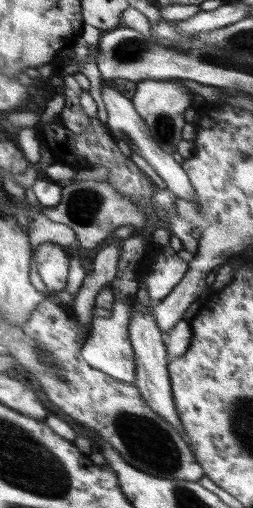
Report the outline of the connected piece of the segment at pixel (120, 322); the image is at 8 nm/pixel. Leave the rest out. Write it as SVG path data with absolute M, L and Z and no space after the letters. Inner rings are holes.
M119 301L114 302L112 315L109 318L94 315L91 328L81 355L84 361L93 368L117 378L118 380L134 384L135 382L135 354L130 339L126 336L127 322L131 317L132 307Z

